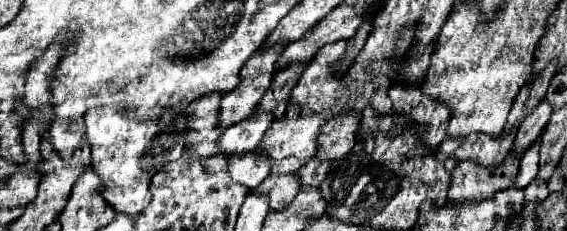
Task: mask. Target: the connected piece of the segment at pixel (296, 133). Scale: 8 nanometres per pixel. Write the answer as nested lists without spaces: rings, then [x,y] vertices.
[[[308,115],[308,117],[274,121],[268,127],[268,131],[264,133],[260,145],[256,147],[256,151],[264,151],[266,157],[270,159],[270,173],[294,175],[300,167],[304,167],[306,161],[316,155],[316,135],[318,135],[322,123],[324,121],[322,121],[320,115]]]

